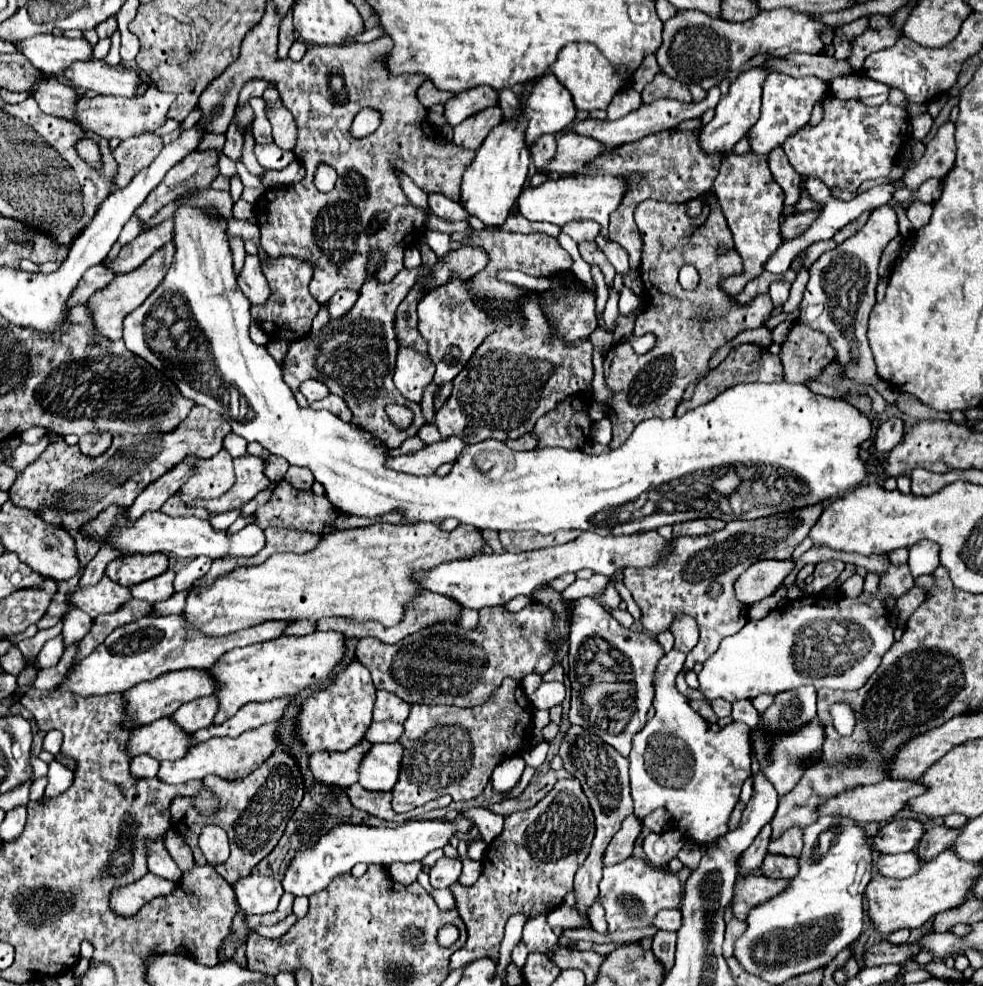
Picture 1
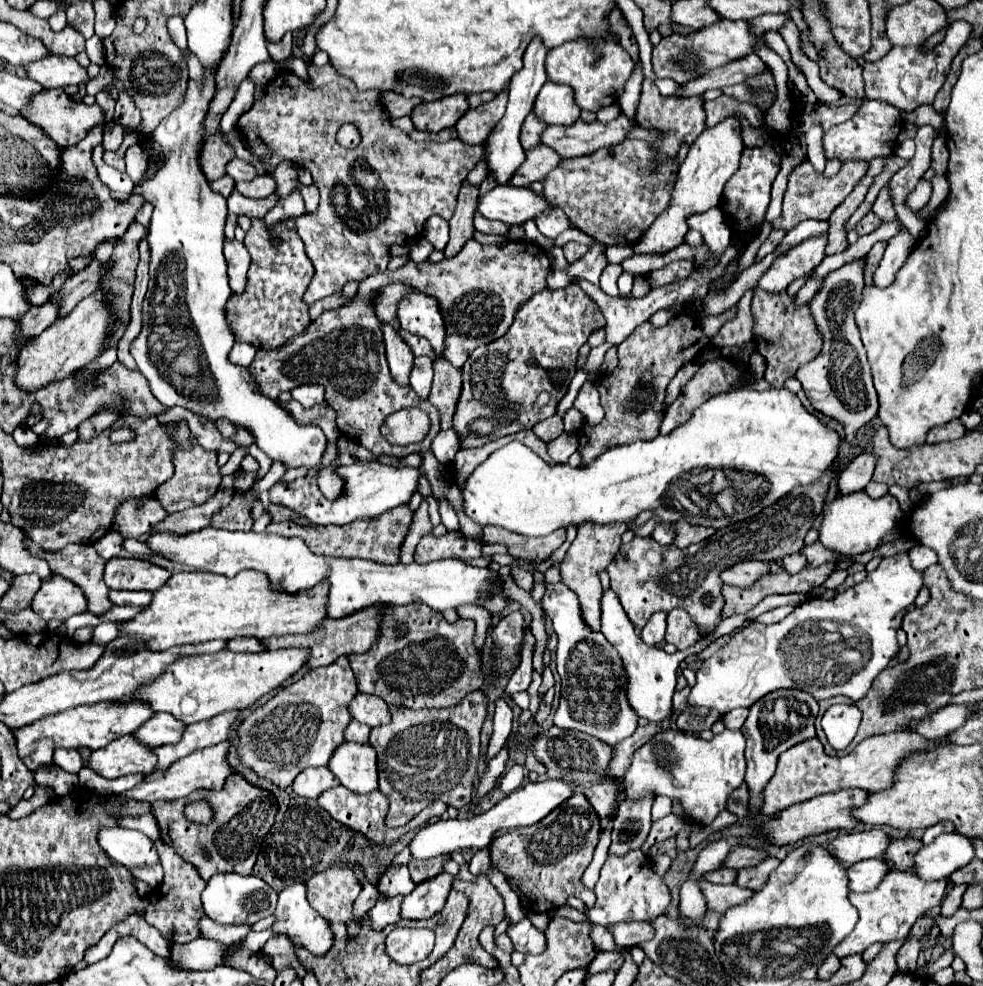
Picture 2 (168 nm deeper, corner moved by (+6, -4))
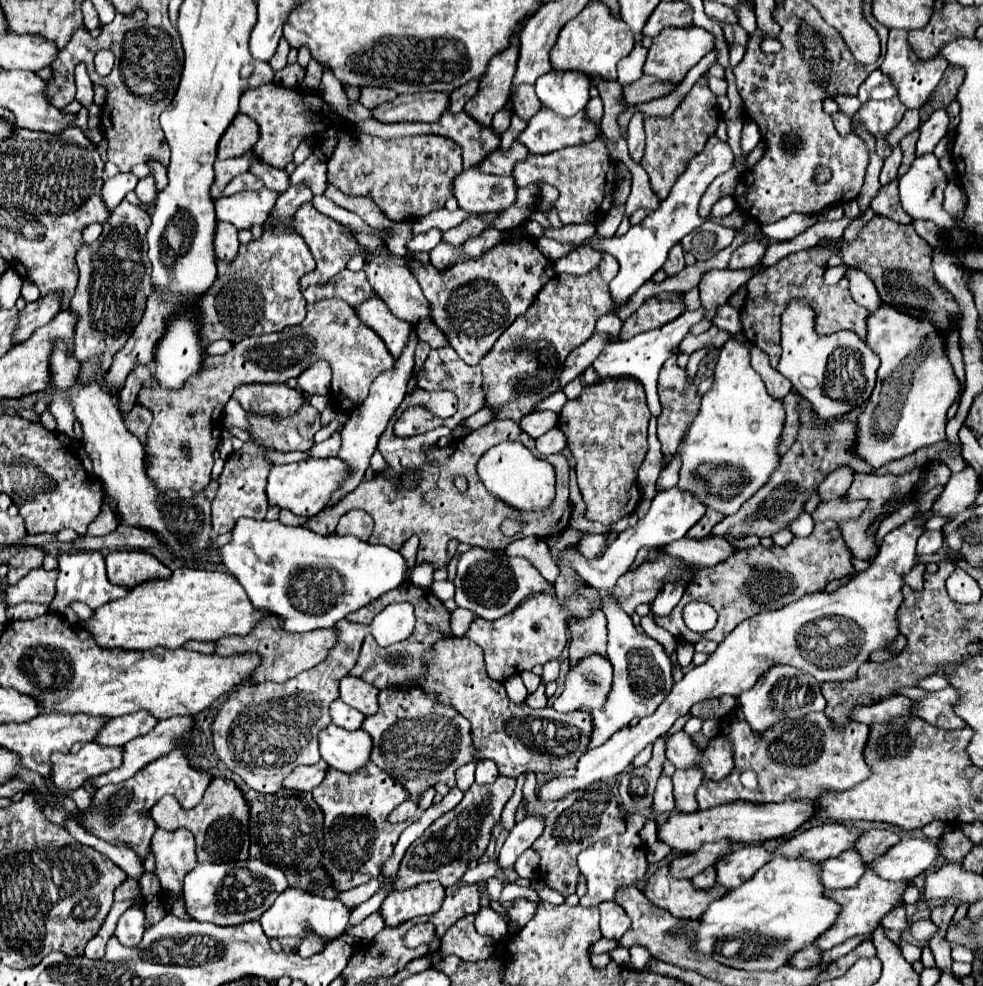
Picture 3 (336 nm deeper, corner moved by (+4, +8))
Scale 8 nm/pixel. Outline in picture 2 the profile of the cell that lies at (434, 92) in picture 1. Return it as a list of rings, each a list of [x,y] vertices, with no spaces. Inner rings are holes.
[[[381,92],[381,104],[389,118],[399,118],[399,116],[407,116],[417,104],[421,104],[421,100],[411,100],[395,92]]]

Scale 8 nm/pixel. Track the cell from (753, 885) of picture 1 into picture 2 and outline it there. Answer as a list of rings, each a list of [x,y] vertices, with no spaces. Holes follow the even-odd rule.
[[[699,882],[699,888],[705,896],[705,902],[707,902],[707,912],[701,920],[697,920],[695,924],[703,926],[703,928],[709,928],[709,930],[715,930],[717,928],[717,922],[721,920],[723,912],[735,904],[743,904],[745,900],[751,898],[751,890],[745,890],[745,888],[739,888],[737,884],[709,884],[709,882]]]

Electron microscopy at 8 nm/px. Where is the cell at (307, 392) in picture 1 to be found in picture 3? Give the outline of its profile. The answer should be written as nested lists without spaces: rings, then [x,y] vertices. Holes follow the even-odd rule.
[[[315,362],[309,366],[299,378],[299,388],[313,396],[313,394],[329,394],[329,382],[331,382],[331,368],[325,362]]]

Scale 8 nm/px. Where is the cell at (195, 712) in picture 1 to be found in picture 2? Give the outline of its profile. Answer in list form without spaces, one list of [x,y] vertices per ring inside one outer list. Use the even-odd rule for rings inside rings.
[[[161,712],[151,716],[131,736],[147,748],[157,748],[159,744],[173,744],[175,740],[179,740],[181,734],[183,734],[183,722]]]

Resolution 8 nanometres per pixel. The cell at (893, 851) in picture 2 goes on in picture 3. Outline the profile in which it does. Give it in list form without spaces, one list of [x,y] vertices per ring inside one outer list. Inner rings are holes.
[[[873,828],[859,836],[855,850],[859,850],[859,854],[863,856],[865,862],[869,862],[869,860],[877,860],[877,856],[881,856],[881,852],[887,852],[897,842],[899,842],[899,836],[895,832]]]

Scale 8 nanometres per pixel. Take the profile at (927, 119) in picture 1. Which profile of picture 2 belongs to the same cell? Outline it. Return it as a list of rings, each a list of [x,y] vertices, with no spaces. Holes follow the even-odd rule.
[[[901,140],[897,144],[897,148],[895,148],[895,154],[901,156],[901,158],[905,158],[905,160],[911,160],[913,152],[915,152],[915,142],[913,140]]]

